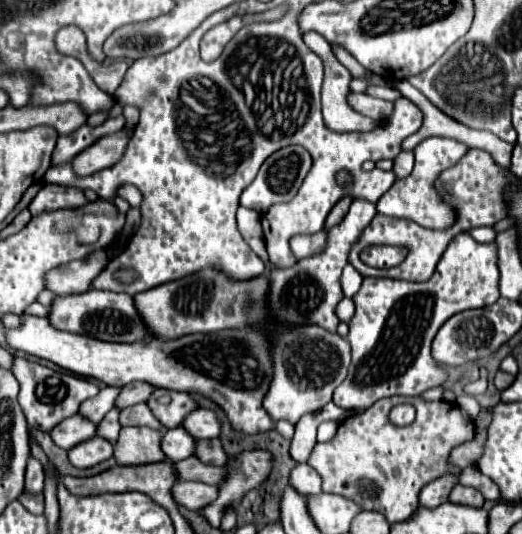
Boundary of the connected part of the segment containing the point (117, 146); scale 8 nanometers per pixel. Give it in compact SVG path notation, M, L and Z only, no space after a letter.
M126 128L116 134L108 134L100 138L96 144L86 148L72 160L74 172L78 172L78 176L86 176L120 162L128 140L130 140L130 132L126 132Z

